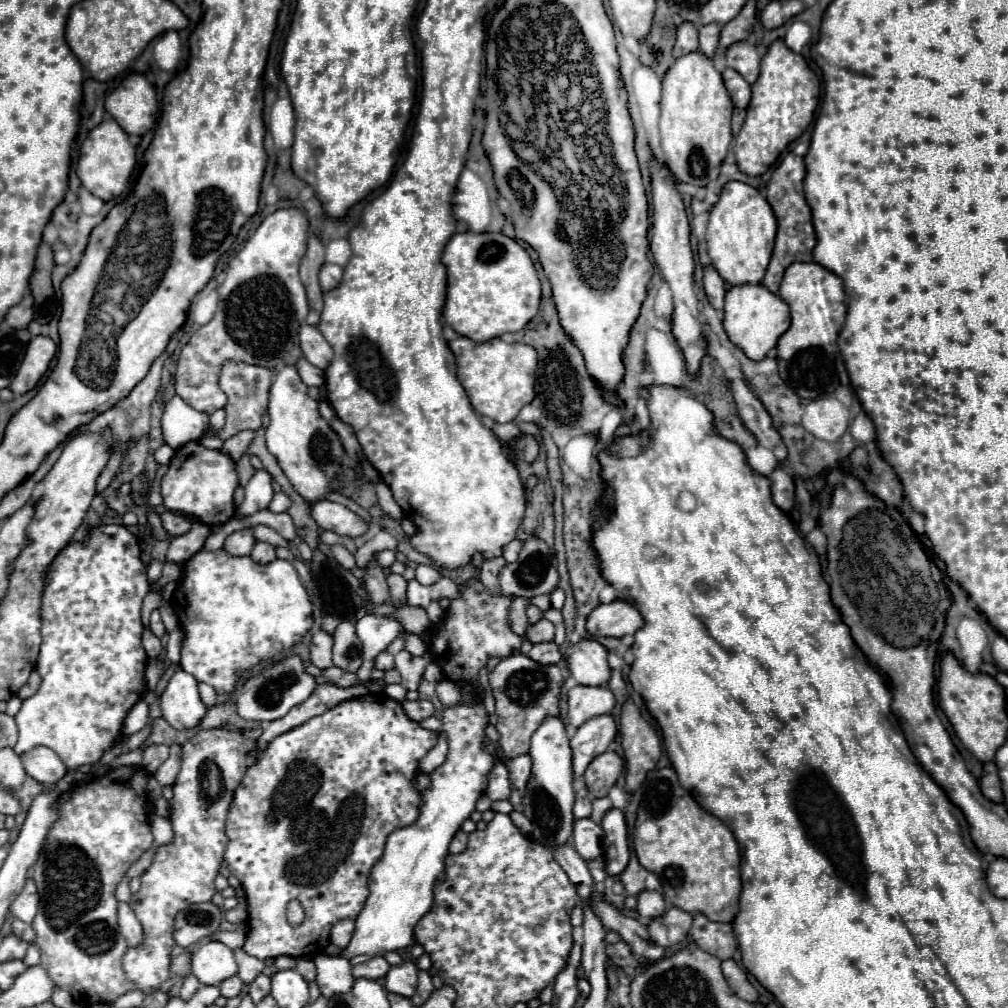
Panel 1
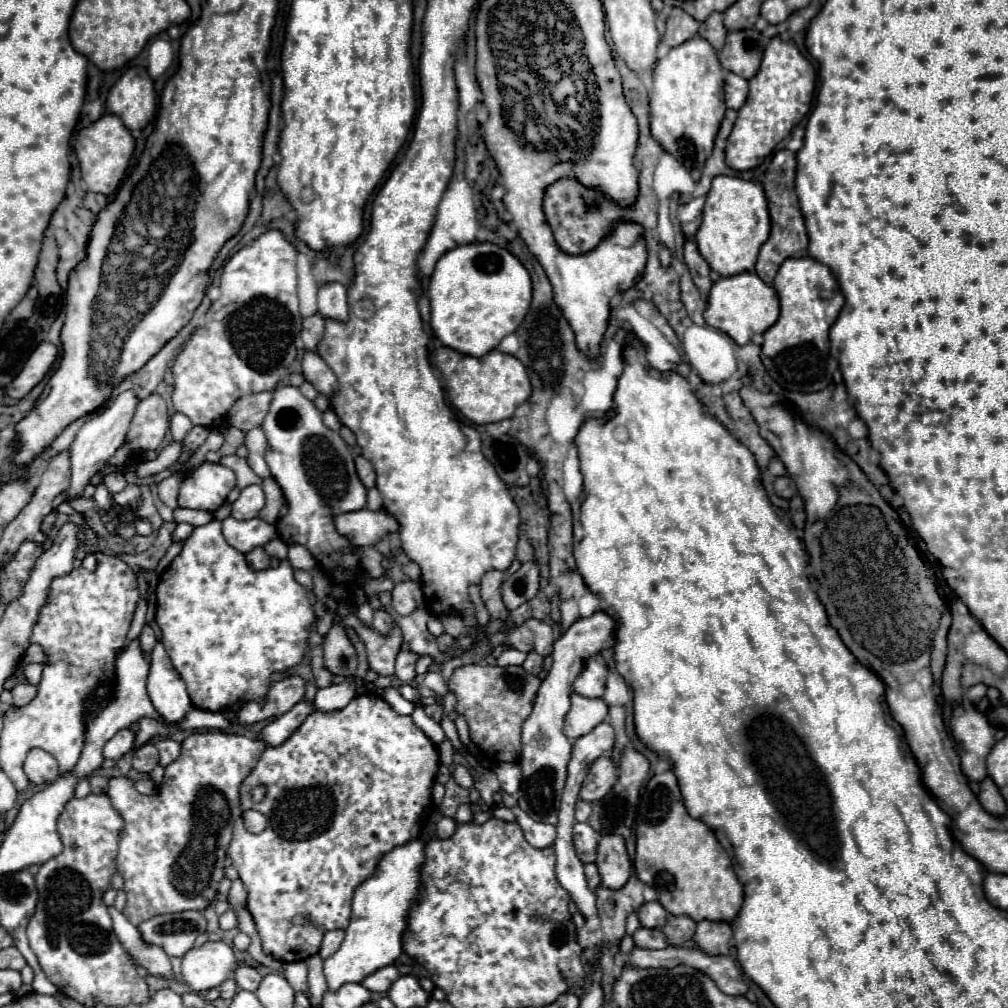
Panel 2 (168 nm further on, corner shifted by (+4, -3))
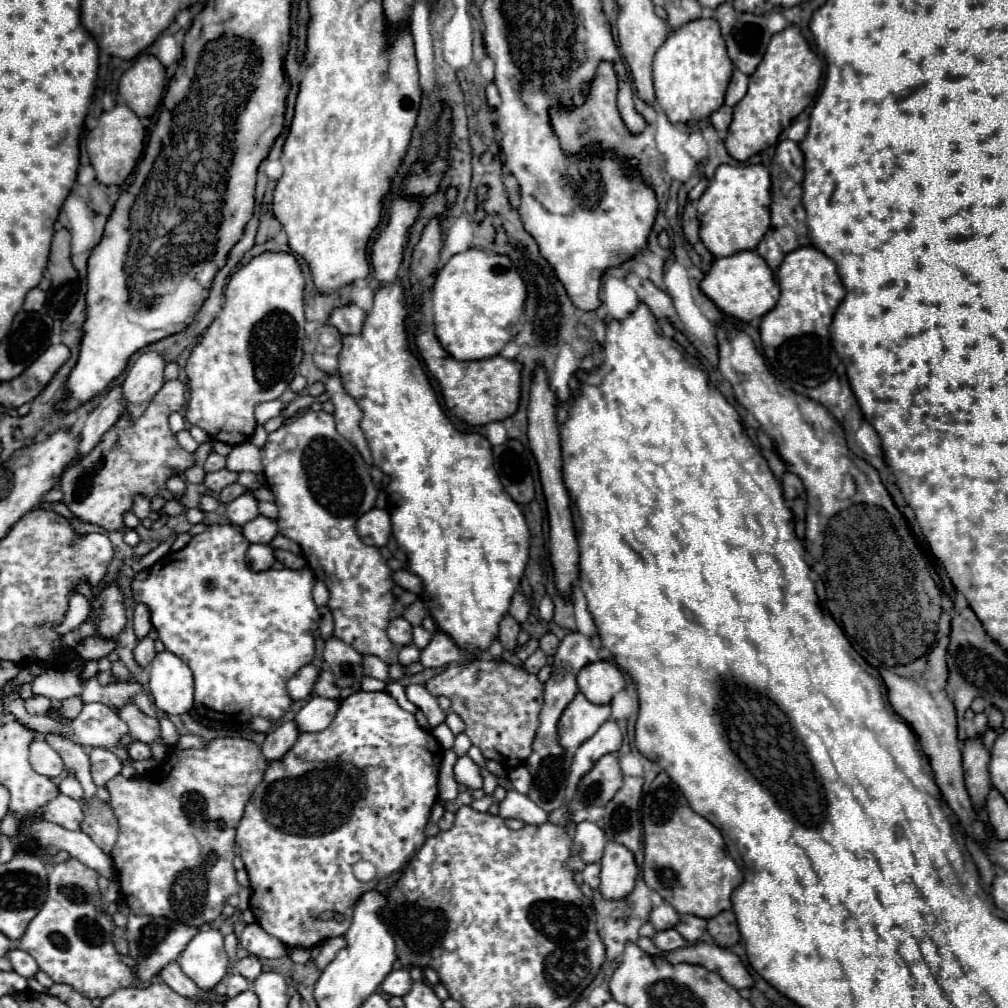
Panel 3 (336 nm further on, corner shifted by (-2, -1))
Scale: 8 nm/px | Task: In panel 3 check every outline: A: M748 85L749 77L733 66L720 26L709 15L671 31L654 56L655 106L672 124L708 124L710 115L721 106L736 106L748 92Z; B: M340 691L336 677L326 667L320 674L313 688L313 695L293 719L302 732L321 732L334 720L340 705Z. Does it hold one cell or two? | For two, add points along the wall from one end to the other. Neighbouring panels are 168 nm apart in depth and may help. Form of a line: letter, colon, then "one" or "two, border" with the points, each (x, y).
A: two, border (735, 69), (731, 74), (724, 94), (724, 104)
B: two, border (313, 693), (323, 695), (326, 698), (338, 699)

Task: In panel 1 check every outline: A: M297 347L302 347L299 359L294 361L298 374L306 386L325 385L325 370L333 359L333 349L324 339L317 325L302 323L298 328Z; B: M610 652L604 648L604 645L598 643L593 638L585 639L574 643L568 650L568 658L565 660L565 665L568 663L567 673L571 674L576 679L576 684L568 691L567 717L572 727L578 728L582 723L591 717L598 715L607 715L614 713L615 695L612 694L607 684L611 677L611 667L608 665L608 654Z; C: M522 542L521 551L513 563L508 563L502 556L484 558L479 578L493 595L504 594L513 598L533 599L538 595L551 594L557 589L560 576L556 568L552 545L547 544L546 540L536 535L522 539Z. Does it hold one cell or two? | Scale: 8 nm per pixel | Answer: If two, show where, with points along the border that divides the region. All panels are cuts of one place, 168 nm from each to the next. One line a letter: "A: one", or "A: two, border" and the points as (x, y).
A: two, border (300, 355), (303, 355), (310, 362), (324, 370)
B: two, border (576, 684), (591, 685), (606, 685)
C: two, border (507, 562), (497, 575), (501, 593)

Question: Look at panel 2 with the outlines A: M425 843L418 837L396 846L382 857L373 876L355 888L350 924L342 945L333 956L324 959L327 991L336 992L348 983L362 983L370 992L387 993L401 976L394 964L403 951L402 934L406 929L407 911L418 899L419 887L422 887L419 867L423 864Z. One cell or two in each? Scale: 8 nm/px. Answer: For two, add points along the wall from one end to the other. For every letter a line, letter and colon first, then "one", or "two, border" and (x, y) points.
A: two, border (393, 965), (384, 965), (376, 969), (360, 982)

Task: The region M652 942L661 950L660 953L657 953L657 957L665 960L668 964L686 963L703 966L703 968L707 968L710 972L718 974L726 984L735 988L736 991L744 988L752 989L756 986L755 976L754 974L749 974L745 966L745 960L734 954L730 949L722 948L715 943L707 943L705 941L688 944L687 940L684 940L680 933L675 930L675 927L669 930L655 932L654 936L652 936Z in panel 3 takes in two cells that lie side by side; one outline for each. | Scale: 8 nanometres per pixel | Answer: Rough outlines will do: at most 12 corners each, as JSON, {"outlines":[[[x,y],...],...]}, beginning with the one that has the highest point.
{"outlines":[[[675,927],[657,931],[653,944],[662,952],[676,951],[687,940]],[[715,943],[657,953],[668,964],[694,964],[735,988],[752,989],[745,960]]]}

